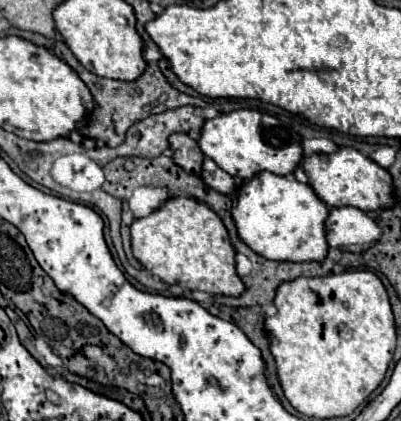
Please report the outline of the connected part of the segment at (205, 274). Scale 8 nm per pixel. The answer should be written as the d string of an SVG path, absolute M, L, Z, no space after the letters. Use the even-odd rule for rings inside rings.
M186 196L170 198L150 216L136 218L130 230L134 256L166 284L222 296L242 294L242 278L236 272L236 252L230 244L228 230L204 202Z

